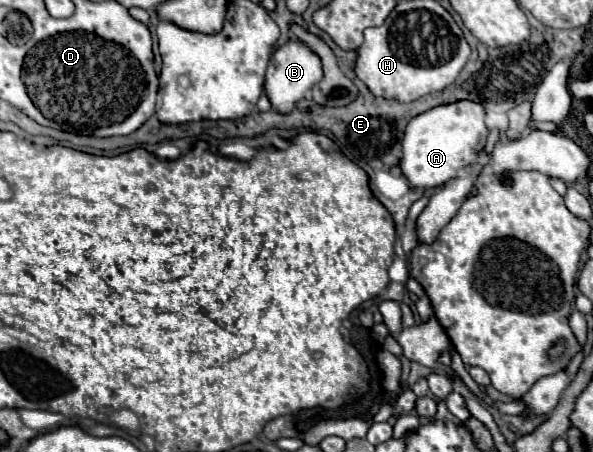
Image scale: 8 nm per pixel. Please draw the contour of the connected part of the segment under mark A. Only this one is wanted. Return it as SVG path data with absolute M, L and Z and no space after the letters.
M463 99L447 105L437 105L409 121L403 139L401 171L413 189L443 185L449 179L457 177L461 169L475 163L477 153L485 147L487 133L485 109L481 103Z

